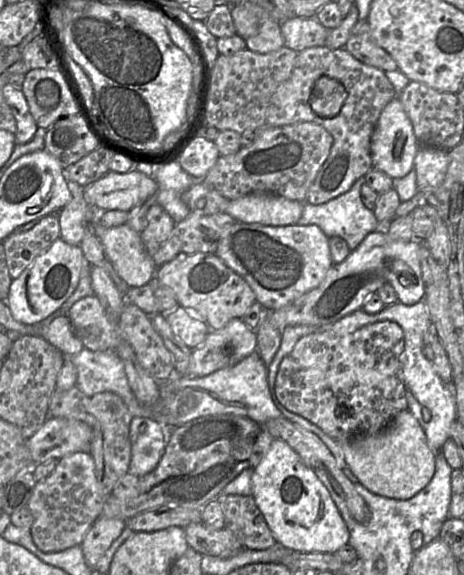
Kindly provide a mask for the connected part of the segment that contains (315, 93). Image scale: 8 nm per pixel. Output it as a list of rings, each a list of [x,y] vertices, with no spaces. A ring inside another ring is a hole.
[[[323,75],[313,85],[309,104],[318,116],[333,118],[341,111],[346,98],[346,90],[338,80]]]

